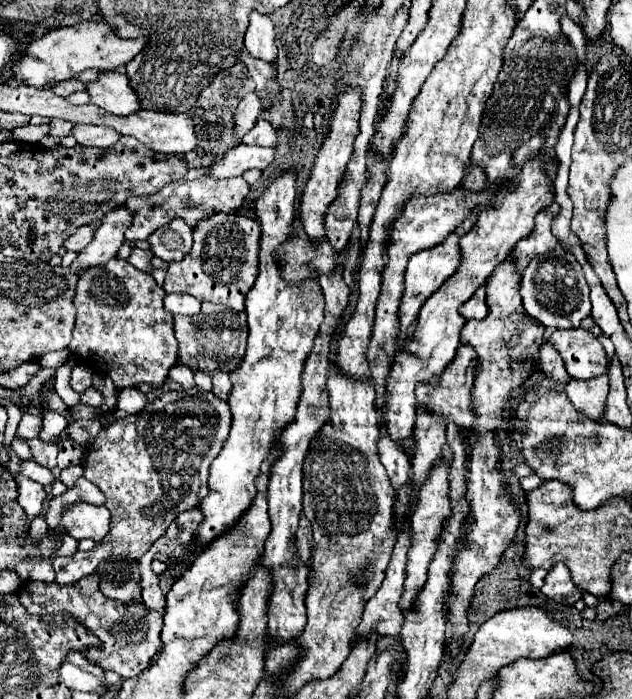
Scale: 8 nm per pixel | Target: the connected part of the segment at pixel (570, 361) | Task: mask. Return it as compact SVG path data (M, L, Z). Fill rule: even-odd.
M583 327L557 329L549 341L563 357L573 379L593 379L607 371L607 353L591 331Z

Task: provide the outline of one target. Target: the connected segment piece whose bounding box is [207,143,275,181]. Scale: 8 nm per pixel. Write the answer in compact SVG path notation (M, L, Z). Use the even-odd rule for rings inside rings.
M239 143L231 147L223 159L215 161L207 167L207 177L213 177L215 181L223 181L229 177L243 175L247 169L265 169L275 159L275 149L265 147L251 147L245 143Z

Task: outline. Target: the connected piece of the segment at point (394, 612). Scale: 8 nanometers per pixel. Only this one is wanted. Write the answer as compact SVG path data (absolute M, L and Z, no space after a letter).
M409 519L403 523L403 531L399 531L397 535L397 545L393 549L393 557L391 557L391 563L385 571L385 579L379 587L379 591L367 601L365 605L365 611L363 611L363 621L359 623L357 631L355 631L355 639L359 635L369 635L369 633L375 633L375 635L387 635L387 637L397 637L399 631L401 631L401 625L403 625L403 613L401 613L401 607L399 607L399 599L401 599L401 589L405 585L405 561L407 561L407 553L409 553L409 545L411 545L411 527L409 527Z

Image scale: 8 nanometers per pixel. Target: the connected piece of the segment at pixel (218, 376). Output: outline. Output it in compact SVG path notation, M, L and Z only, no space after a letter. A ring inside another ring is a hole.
M215 373L215 375L211 375L211 381L213 381L213 391L215 391L221 399L227 399L227 395L229 395L229 391L231 391L229 375L227 375L227 373Z

